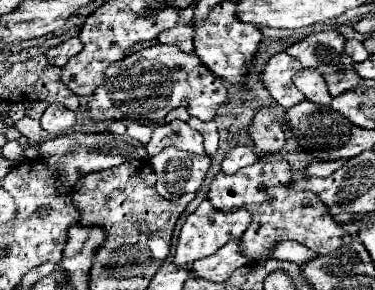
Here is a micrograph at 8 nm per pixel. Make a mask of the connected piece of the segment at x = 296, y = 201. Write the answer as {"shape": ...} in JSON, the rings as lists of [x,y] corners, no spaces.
{"shape":[[[275,155],[275,157],[265,157],[263,161],[249,165],[245,169],[239,169],[235,175],[227,175],[219,171],[215,179],[209,185],[207,197],[216,209],[228,212],[231,209],[231,199],[237,201],[237,207],[243,207],[251,213],[251,223],[249,229],[243,233],[243,243],[241,243],[241,253],[253,261],[261,261],[269,257],[279,241],[295,241],[301,243],[315,253],[333,253],[341,245],[351,243],[351,235],[329,217],[329,209],[321,205],[321,199],[315,193],[309,191],[295,191],[291,187],[293,181],[293,171],[287,159]]]}

